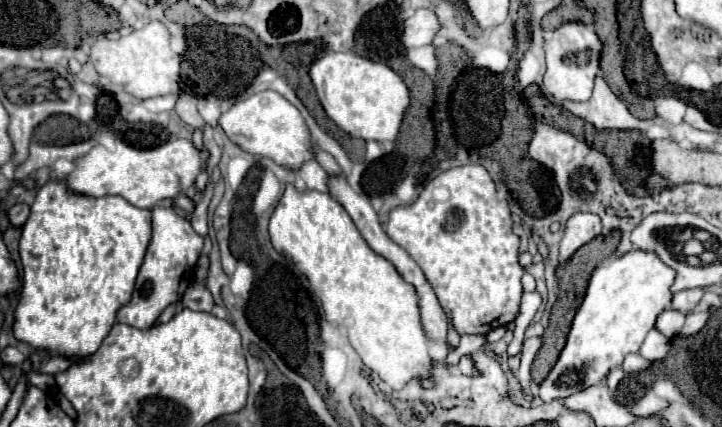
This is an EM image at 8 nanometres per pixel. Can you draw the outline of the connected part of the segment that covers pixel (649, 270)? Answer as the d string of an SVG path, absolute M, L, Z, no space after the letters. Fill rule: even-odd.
M631 250L621 258L601 262L593 270L585 298L571 322L567 344L539 386L539 398L551 402L595 386L611 368L621 366L627 354L639 352L645 334L655 326L655 318L671 304L673 280L675 270L669 270L653 252Z

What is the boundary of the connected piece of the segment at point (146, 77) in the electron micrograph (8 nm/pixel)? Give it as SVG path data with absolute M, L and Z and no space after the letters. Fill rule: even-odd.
M149 22L145 28L117 40L109 40L107 36L95 38L91 44L91 62L101 76L123 86L135 98L165 96L179 88L181 56L171 50L169 30L161 22Z

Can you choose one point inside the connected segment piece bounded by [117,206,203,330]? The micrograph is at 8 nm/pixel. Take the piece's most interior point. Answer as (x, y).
(175, 247)

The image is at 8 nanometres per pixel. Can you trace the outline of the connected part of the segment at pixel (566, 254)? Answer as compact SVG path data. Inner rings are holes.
M575 214L569 218L561 238L559 262L567 262L581 246L601 234L601 220L597 214Z

